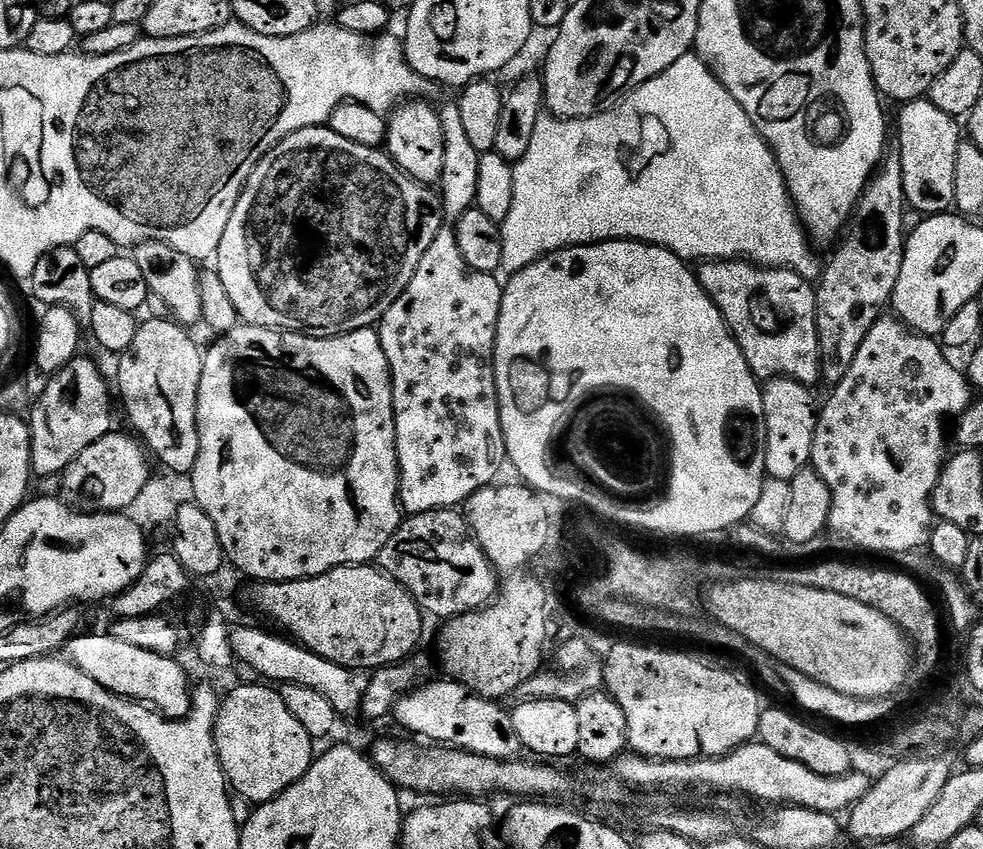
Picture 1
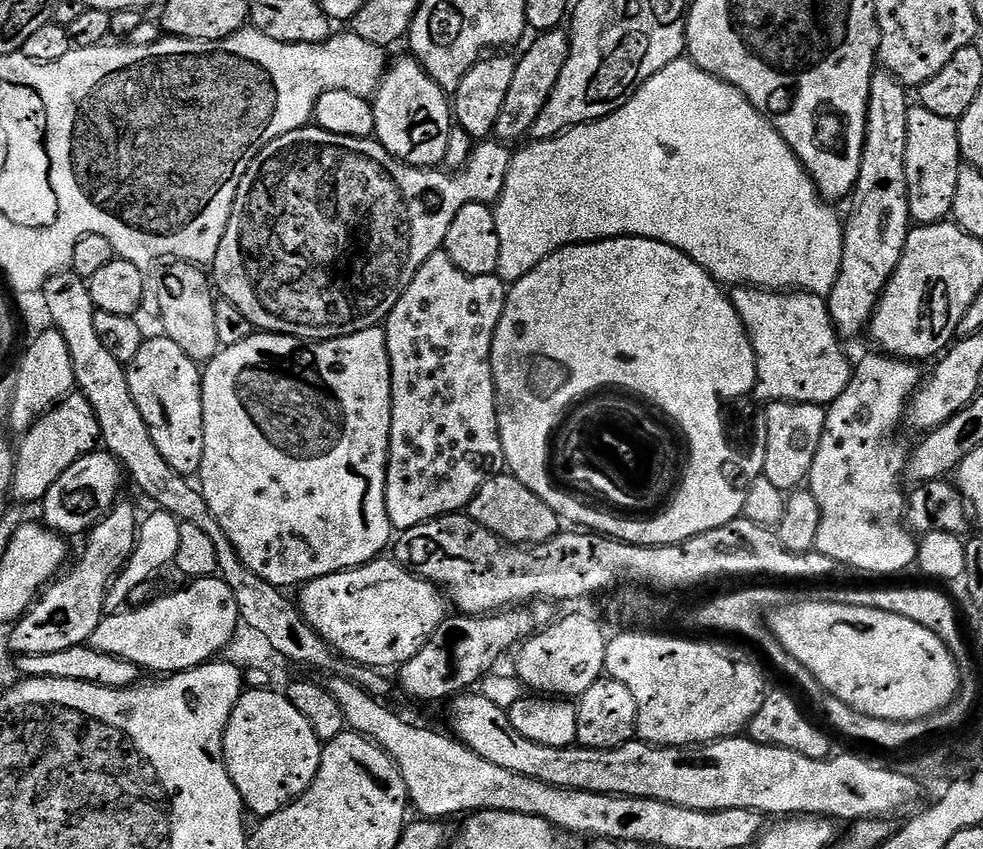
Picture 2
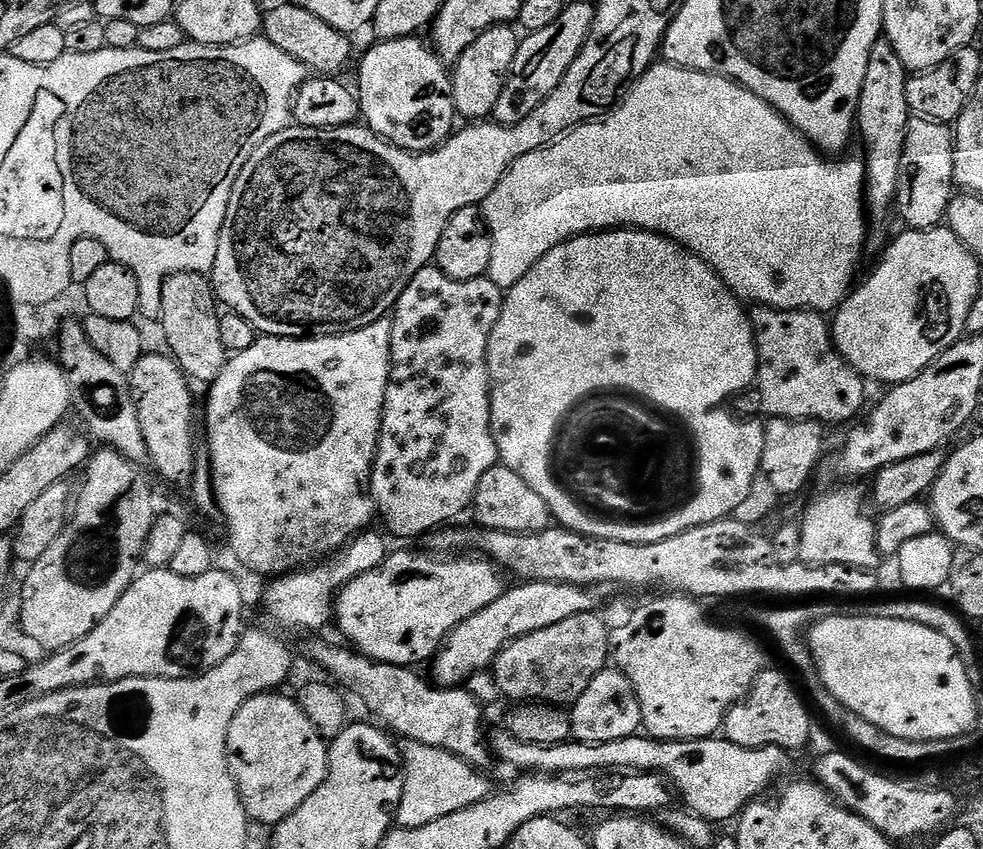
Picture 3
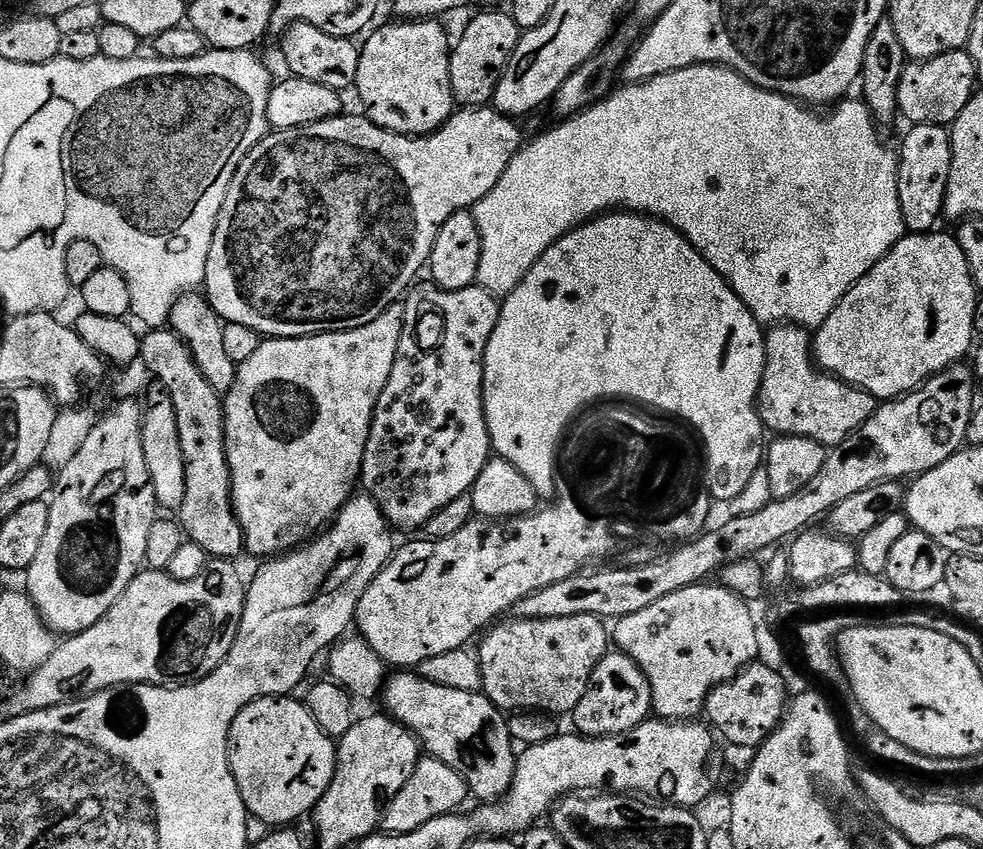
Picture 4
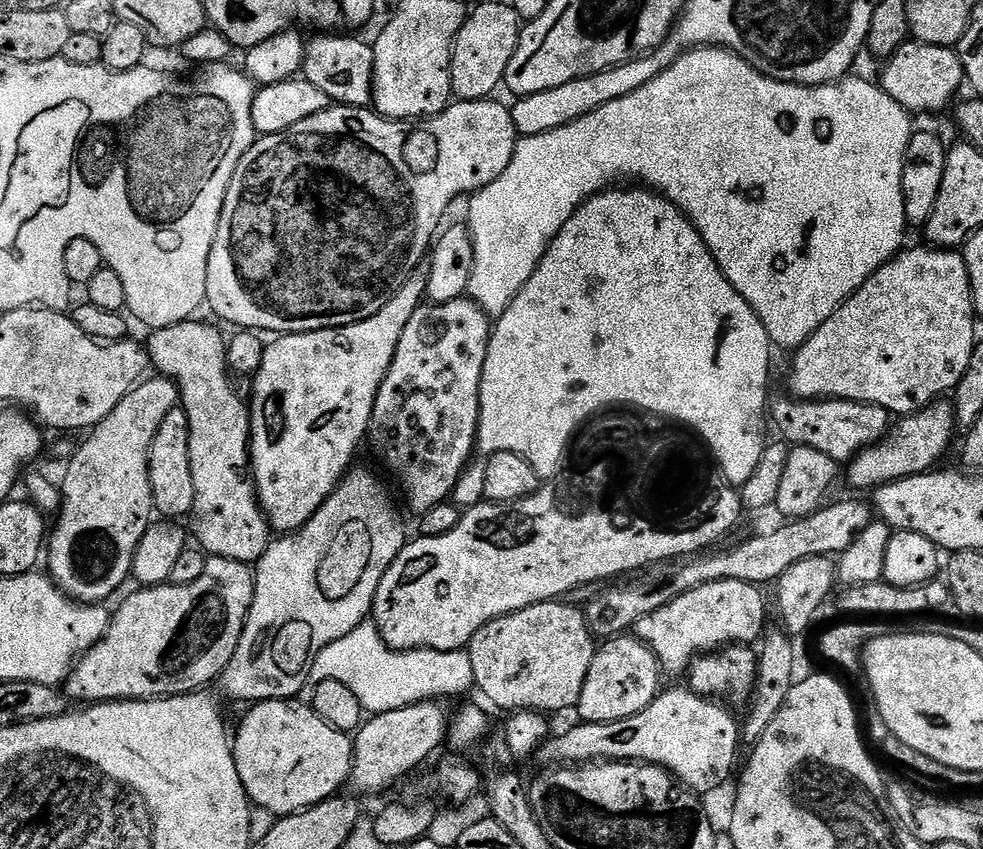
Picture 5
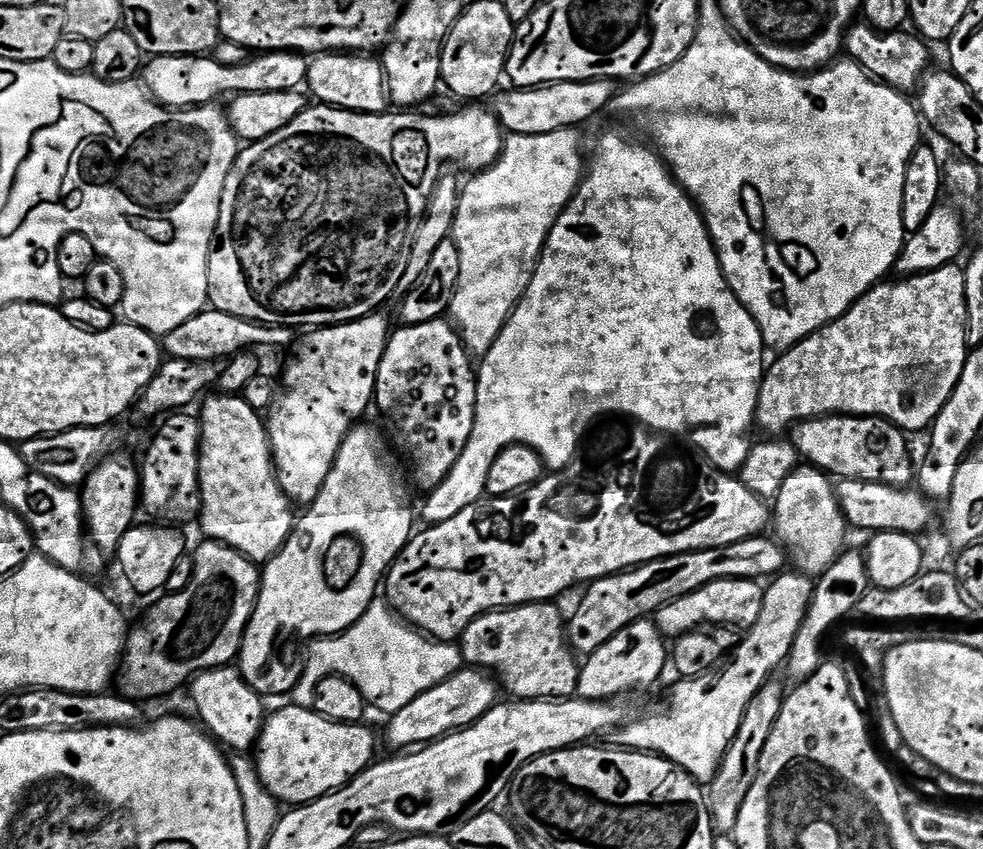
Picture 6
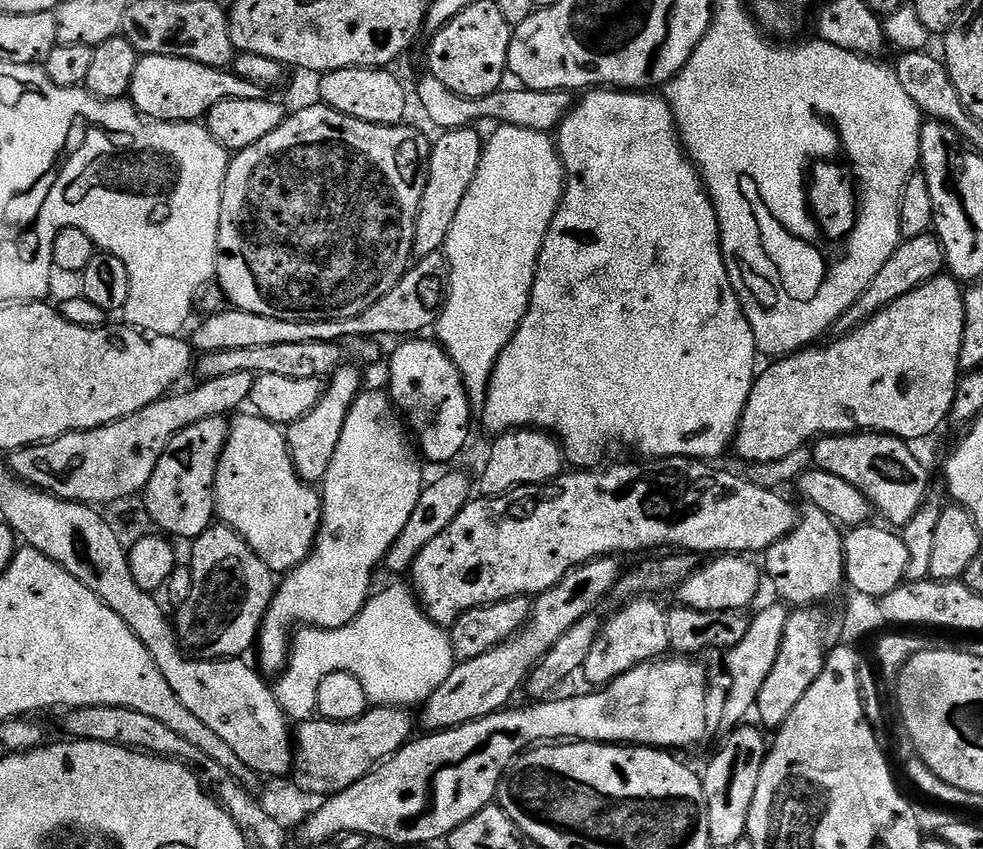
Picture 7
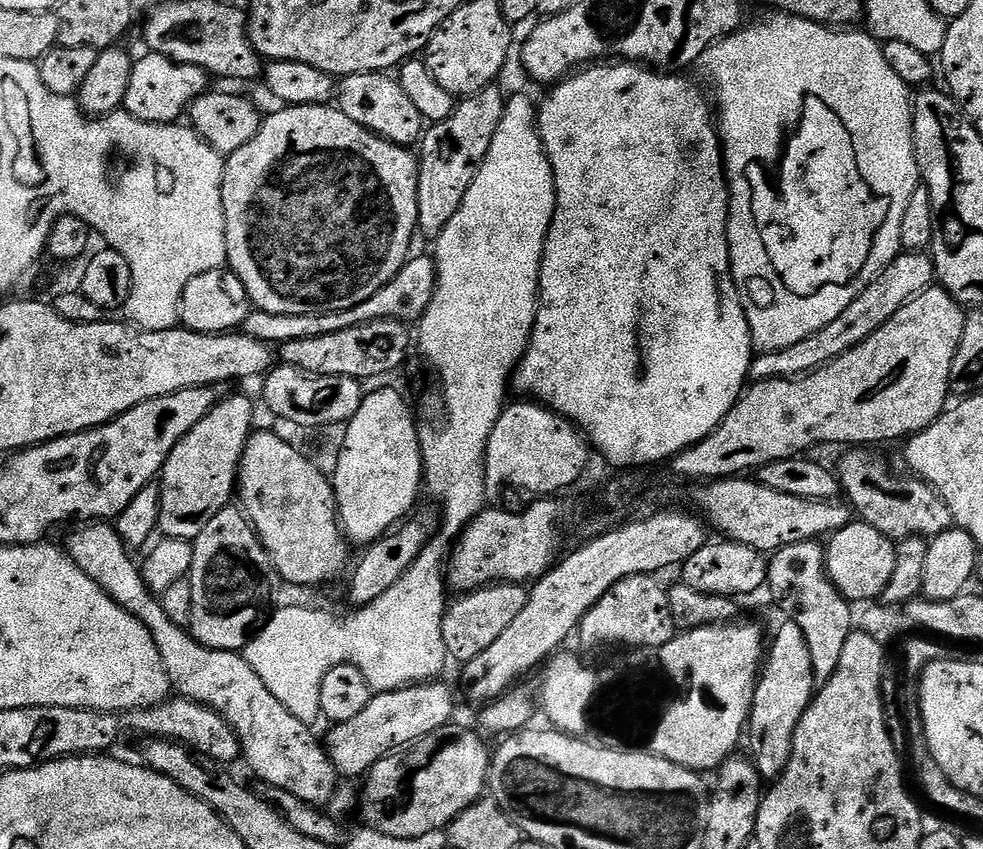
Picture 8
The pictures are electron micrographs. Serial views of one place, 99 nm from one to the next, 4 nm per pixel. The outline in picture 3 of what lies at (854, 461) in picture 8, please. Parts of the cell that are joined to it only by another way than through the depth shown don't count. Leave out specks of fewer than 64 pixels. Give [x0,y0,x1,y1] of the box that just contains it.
[750,306,866,426]

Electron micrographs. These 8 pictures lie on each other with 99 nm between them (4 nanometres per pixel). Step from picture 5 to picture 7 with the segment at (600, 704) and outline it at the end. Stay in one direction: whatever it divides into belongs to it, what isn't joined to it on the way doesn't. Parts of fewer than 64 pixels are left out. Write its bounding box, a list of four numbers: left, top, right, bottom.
[582,595,670,686]

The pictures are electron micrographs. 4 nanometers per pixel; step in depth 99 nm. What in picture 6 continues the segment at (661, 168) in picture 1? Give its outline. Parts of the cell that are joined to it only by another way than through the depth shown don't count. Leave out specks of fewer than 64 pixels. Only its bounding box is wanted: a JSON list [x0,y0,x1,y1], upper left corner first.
[450,8,922,358]

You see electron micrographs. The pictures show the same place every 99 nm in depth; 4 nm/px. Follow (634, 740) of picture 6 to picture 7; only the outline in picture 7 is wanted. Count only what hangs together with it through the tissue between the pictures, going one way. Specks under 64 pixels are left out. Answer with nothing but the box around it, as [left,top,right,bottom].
[724,603,789,726]

